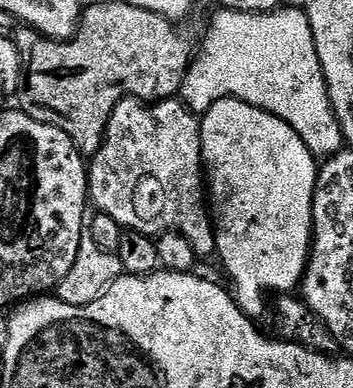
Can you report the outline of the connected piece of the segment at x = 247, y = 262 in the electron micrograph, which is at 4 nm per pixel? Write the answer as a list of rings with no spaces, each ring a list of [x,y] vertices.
[[[224,98],[219,100],[210,110],[206,112],[201,118],[201,160],[203,163],[203,174],[207,179],[207,198],[211,203],[211,217],[213,219],[213,228],[217,231],[217,252],[216,257],[221,258],[221,266],[225,269],[225,274],[227,277],[233,281],[233,286],[231,285],[231,293],[234,298],[236,298],[239,308],[243,311],[248,318],[254,320],[261,320],[261,317],[266,317],[267,314],[267,298],[265,302],[265,293],[269,293],[269,296],[276,296],[278,294],[287,294],[296,291],[300,287],[301,280],[305,276],[305,265],[309,263],[309,247],[313,240],[313,197],[315,196],[315,184],[317,183],[317,171],[319,169],[318,159],[313,157],[313,153],[307,148],[307,144],[303,144],[303,140],[299,140],[299,136],[287,123],[284,122],[282,118],[277,118],[273,114],[268,114],[265,110],[260,110],[255,108],[251,104],[246,102],[241,102],[238,98]]]

